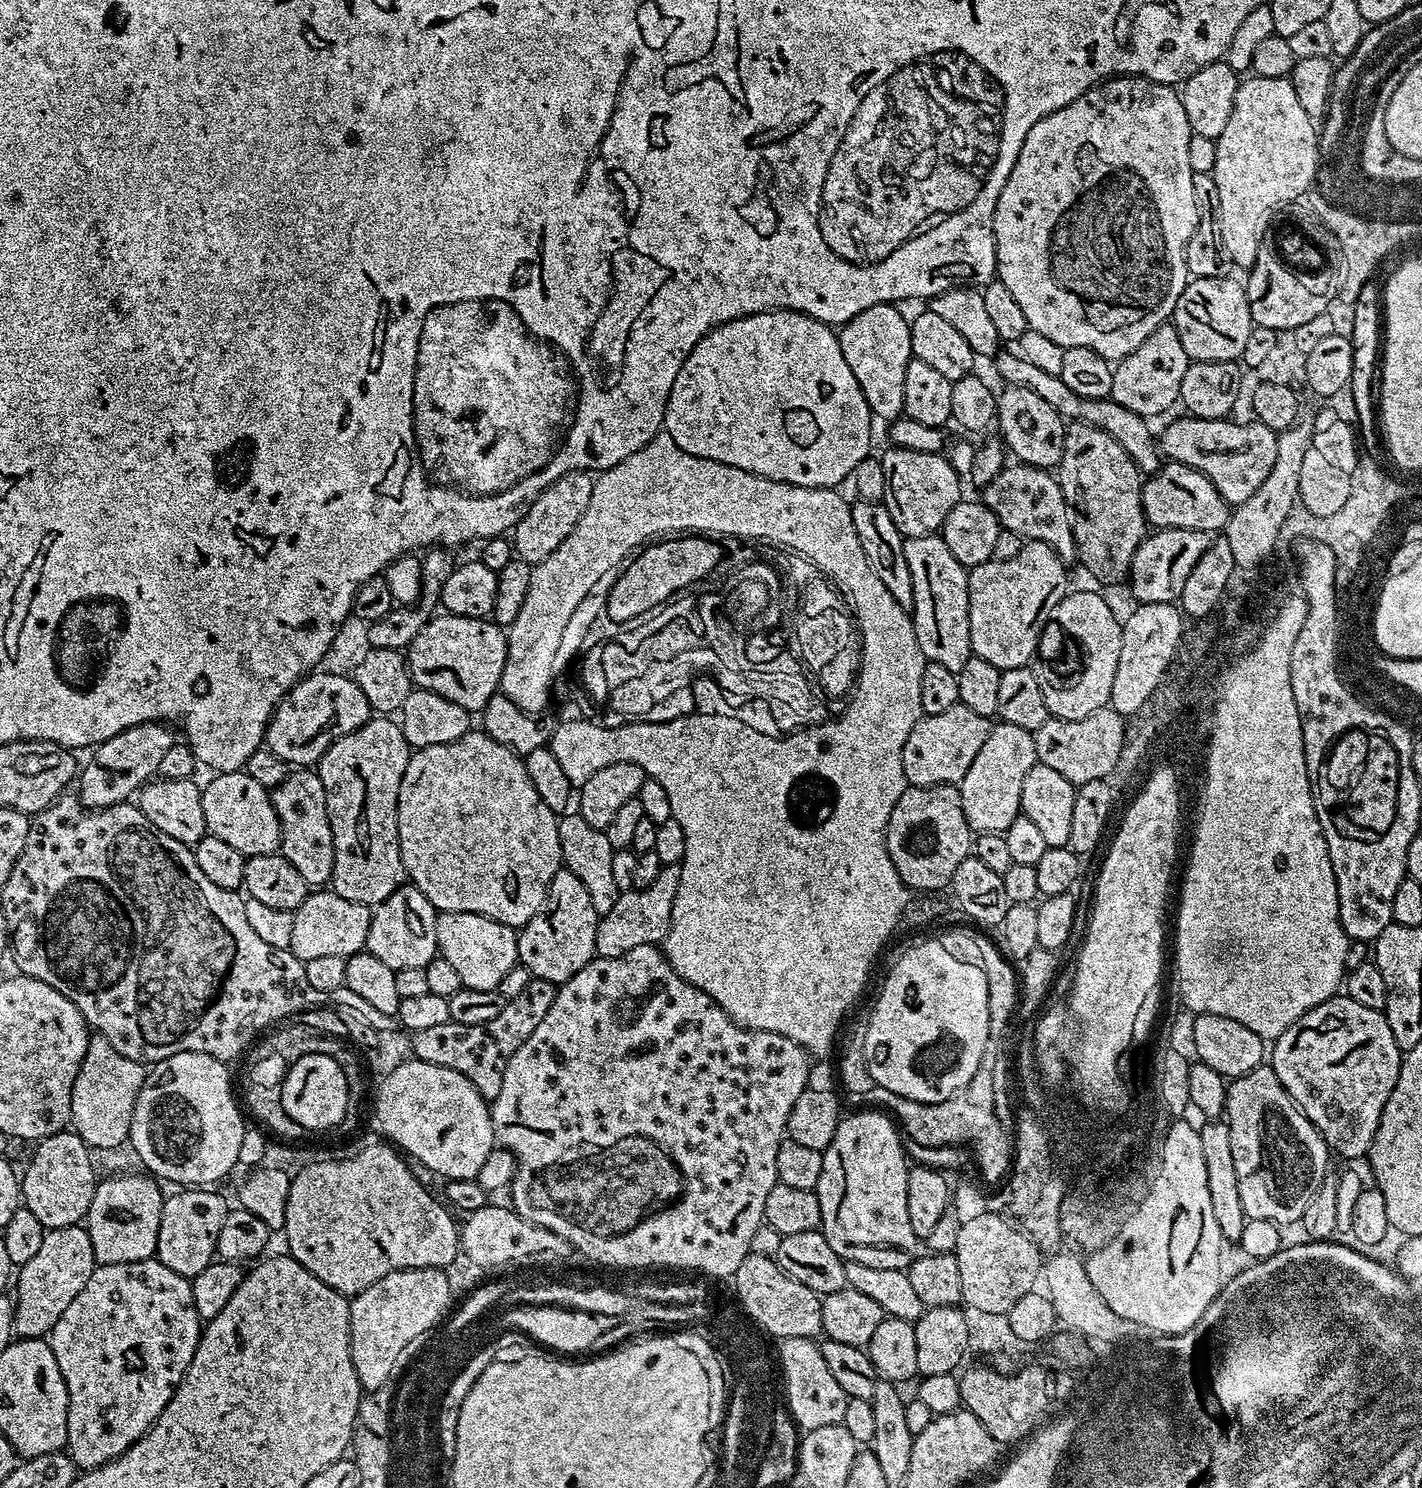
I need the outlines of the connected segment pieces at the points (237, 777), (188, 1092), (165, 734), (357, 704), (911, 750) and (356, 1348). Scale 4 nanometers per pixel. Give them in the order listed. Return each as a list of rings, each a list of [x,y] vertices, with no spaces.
[[[247,771],[222,772],[213,775],[212,781],[202,788],[202,814],[206,818],[206,829],[211,835],[222,838],[234,846],[244,857],[250,856],[271,856],[280,847],[280,823],[276,817],[276,811],[272,805],[272,798],[269,789],[263,788],[252,776],[247,776]]]
[[[201,1052],[174,1054],[151,1065],[136,1099],[128,1140],[137,1158],[149,1168],[145,1169],[153,1177],[176,1184],[172,1186],[216,1186],[231,1168],[237,1167],[238,1149],[246,1121],[240,1117],[241,1105],[238,1100],[236,1105],[232,1097],[232,1080],[228,1077],[228,1068],[225,1061]]]
[[[167,723],[139,724],[122,730],[122,734],[114,734],[114,738],[106,738],[106,742],[97,744],[91,753],[92,761],[83,765],[78,776],[78,795],[80,803],[86,808],[109,808],[115,804],[125,803],[131,794],[139,793],[145,784],[156,776],[158,765],[166,750],[174,743],[173,729]]]
[[[313,671],[298,681],[281,698],[280,704],[268,719],[268,729],[264,732],[264,744],[274,755],[288,766],[312,766],[326,754],[326,750],[338,738],[350,734],[373,719],[370,702],[356,685],[351,675],[339,676],[336,672]]]
[[[965,704],[950,706],[942,714],[921,715],[920,721],[910,730],[906,746],[902,746],[902,770],[905,781],[914,788],[929,788],[935,784],[959,785],[960,779],[970,770],[970,762],[982,750],[982,742],[990,734],[993,721],[982,714],[974,714]]]
[[[407,1268],[378,1278],[378,1282],[351,1297],[348,1337],[352,1340],[354,1370],[365,1393],[376,1391],[393,1379],[388,1368],[398,1368],[392,1360],[396,1360],[396,1352],[400,1352],[412,1336],[418,1340],[426,1337],[449,1315],[452,1284],[448,1275],[443,1268]]]

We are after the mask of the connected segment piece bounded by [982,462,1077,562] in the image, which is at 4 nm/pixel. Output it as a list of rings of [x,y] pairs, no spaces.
[[[1009,463],[997,474],[994,482],[982,489],[982,503],[995,516],[1005,533],[1013,532],[1021,536],[1024,542],[1044,542],[1065,562],[1077,559],[1076,543],[1072,541],[1072,526],[1062,507],[1060,481],[1051,471],[1033,468],[1030,464]]]

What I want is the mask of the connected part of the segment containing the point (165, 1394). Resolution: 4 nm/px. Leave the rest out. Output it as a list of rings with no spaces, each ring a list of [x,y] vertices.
[[[153,1258],[125,1264],[102,1264],[92,1271],[86,1286],[82,1286],[74,1302],[62,1310],[62,1318],[54,1322],[46,1337],[54,1350],[58,1370],[62,1370],[62,1382],[66,1382],[66,1451],[77,1469],[97,1468],[118,1458],[148,1433],[184,1380],[201,1331],[202,1321],[192,1301],[191,1279],[174,1274],[174,1270],[161,1260]]]

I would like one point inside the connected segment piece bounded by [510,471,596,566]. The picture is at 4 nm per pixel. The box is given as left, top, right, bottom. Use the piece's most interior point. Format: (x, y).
(549, 518)

